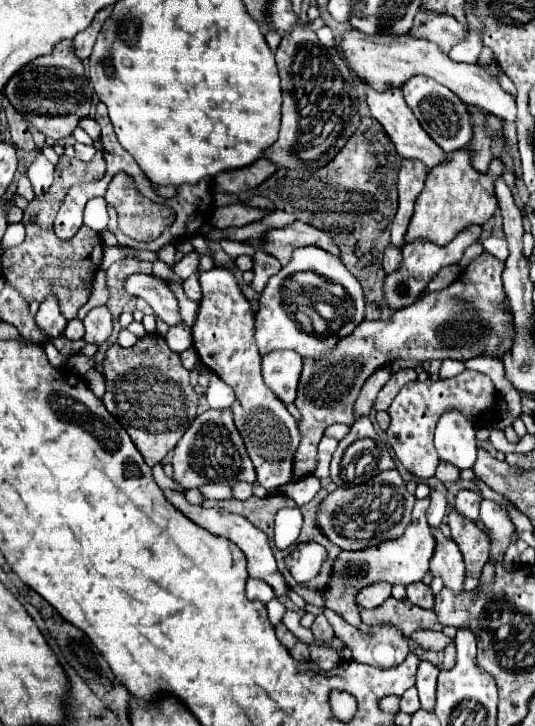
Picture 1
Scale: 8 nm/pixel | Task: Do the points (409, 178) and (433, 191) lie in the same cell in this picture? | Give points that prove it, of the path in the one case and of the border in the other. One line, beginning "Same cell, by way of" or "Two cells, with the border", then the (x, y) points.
Two cells, with the border (404, 245), (404, 236), (412, 219), (416, 200), (424, 189), (428, 172)

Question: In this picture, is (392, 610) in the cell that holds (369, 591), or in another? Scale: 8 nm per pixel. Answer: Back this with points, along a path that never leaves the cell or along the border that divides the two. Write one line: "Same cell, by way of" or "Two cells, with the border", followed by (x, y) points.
Two cells, with the border (360, 610), (376, 609), (378, 608), (378, 606), (383, 605), (383, 603), (387, 601), (388, 598), (391, 597)

